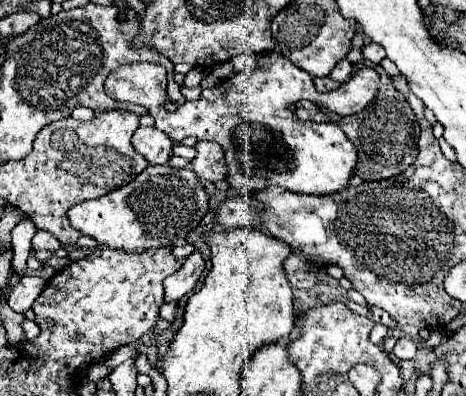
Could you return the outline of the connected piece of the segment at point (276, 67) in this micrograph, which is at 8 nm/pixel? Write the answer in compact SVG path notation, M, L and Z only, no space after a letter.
M284 56L276 58L268 66L258 66L250 72L240 72L232 78L226 78L218 82L214 88L206 88L200 96L200 100L184 102L176 112L164 110L167 89L167 72L150 62L138 62L138 64L126 64L126 68L116 68L108 78L106 78L106 94L118 102L132 102L144 106L150 116L156 122L156 128L162 130L164 134L170 136L174 142L182 142L186 136L196 136L198 140L214 140L224 148L226 164L228 164L228 174L226 180L232 188L236 190L246 190L246 192L258 192L266 186L282 186L290 192L298 194L314 194L314 196L328 196L344 190L350 184L350 178L354 176L356 162L358 162L358 152L354 144L346 138L346 134L336 126L336 124L316 124L316 122L306 122L300 120L288 106L296 104L300 100L310 100L314 104L320 104L322 108L336 112L336 114L358 114L362 112L376 96L378 92L378 82L380 76L374 68L364 66L360 68L348 82L340 84L332 92L318 92L314 88L314 82L310 74L302 72L290 60Z

